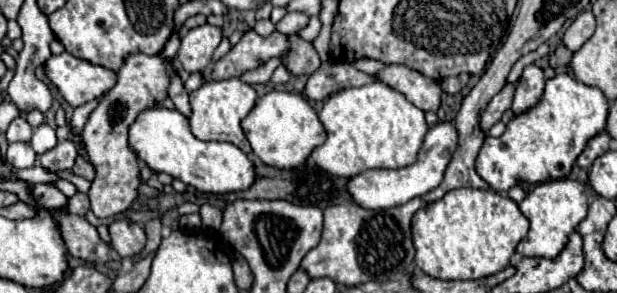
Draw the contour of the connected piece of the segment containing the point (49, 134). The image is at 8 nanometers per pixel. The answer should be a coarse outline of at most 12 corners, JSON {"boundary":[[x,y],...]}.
{"boundary":[[42,124],[34,130],[32,148],[44,154],[58,144],[54,128]]}

